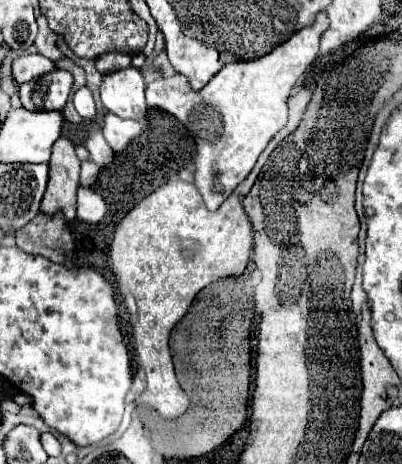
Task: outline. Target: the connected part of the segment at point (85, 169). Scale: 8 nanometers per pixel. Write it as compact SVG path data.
M83 160L81 162L81 186L91 186L95 184L97 176L99 176L99 166L93 160Z

